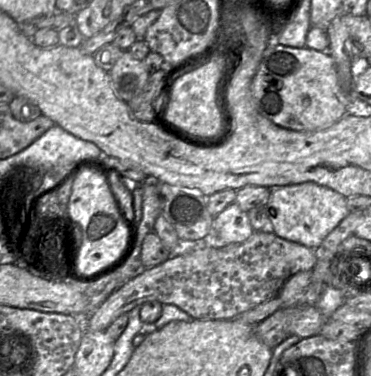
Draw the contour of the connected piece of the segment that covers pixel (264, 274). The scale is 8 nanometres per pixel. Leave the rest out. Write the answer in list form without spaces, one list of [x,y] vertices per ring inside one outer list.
[[[254,231],[240,244],[173,252],[164,263],[146,268],[140,275],[116,289],[84,321],[85,331],[105,331],[117,317],[149,301],[158,301],[162,305],[175,305],[195,320],[238,319],[250,325],[257,325],[282,308],[278,294],[285,281],[300,271],[311,271],[316,260],[315,249],[280,238],[271,231]]]

